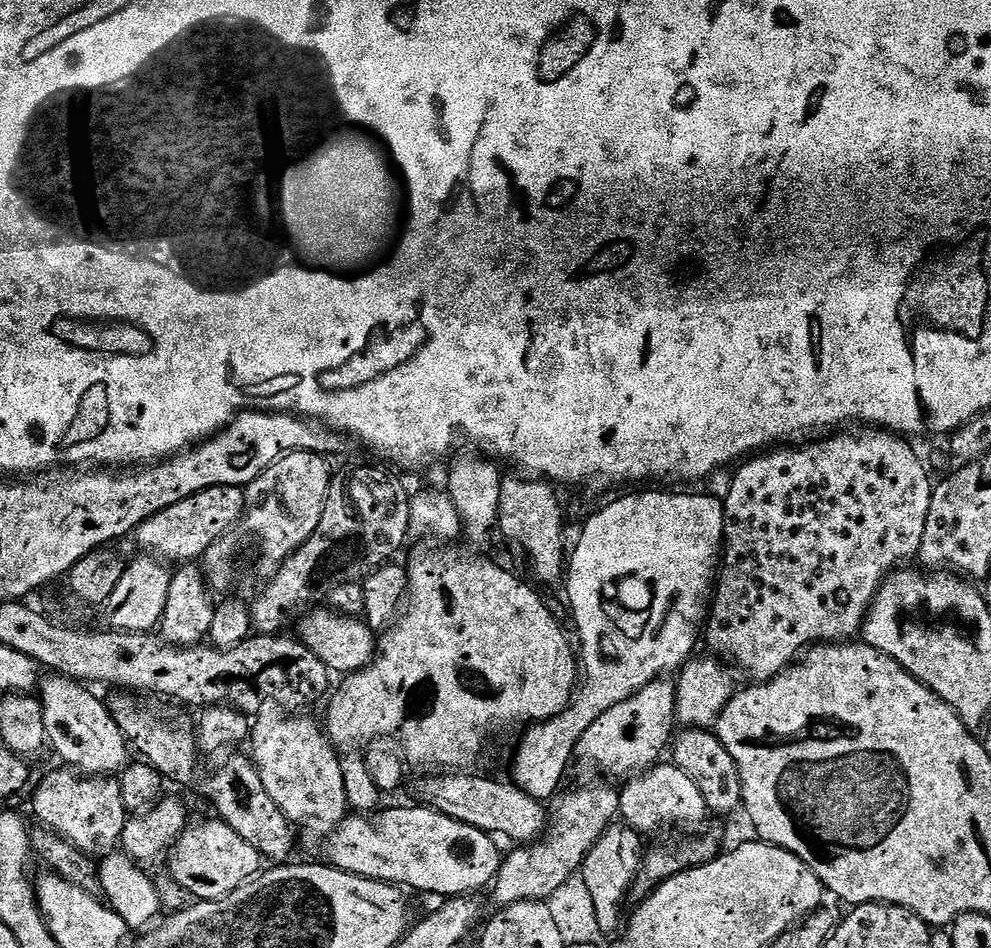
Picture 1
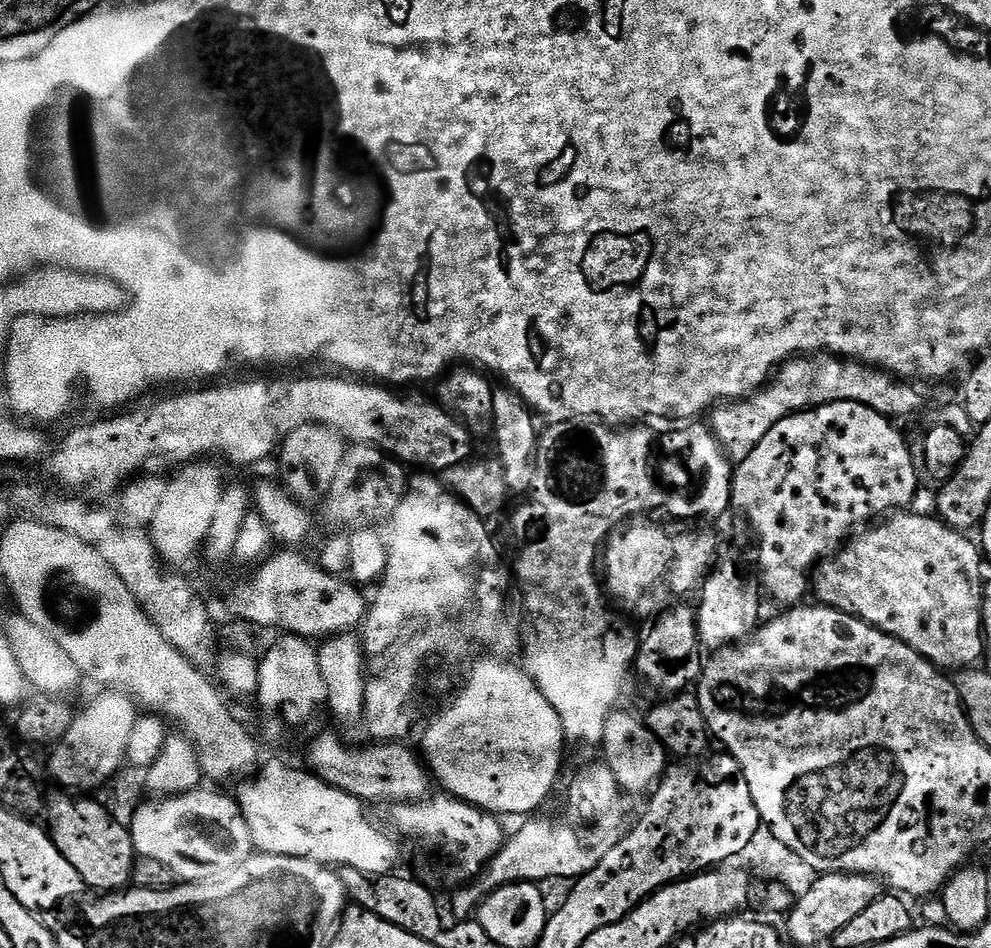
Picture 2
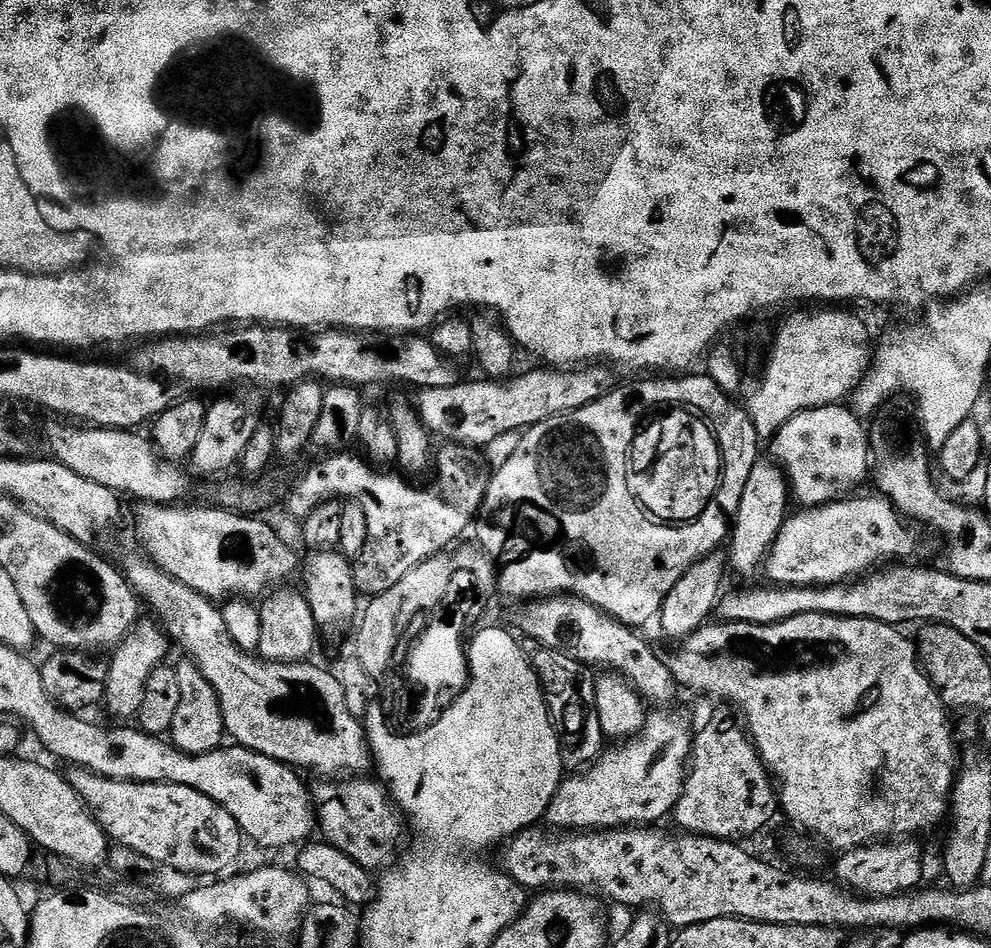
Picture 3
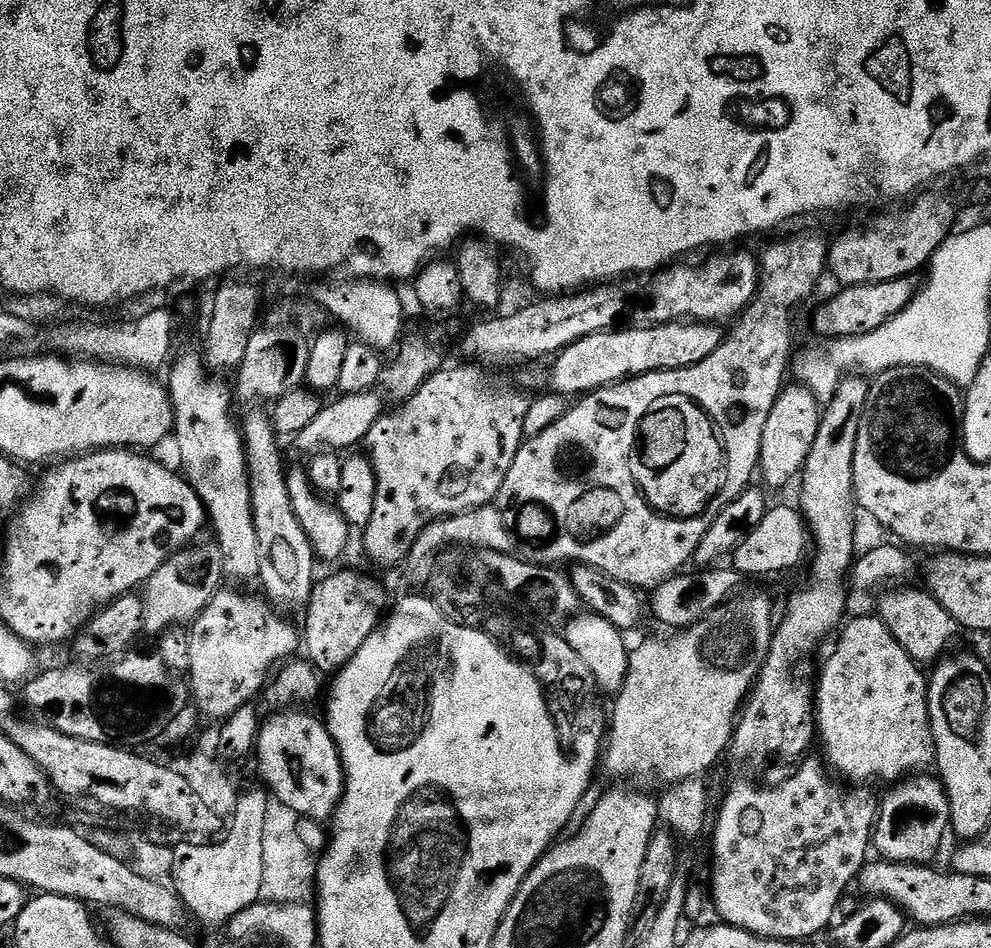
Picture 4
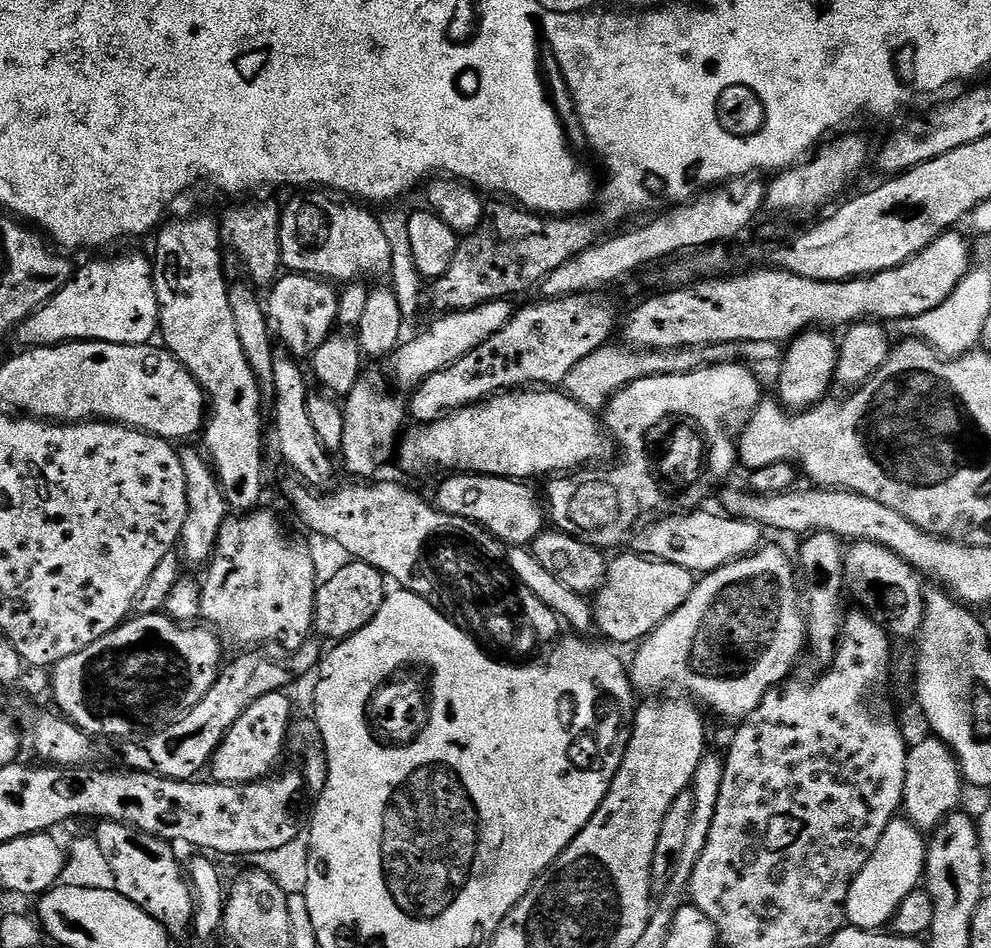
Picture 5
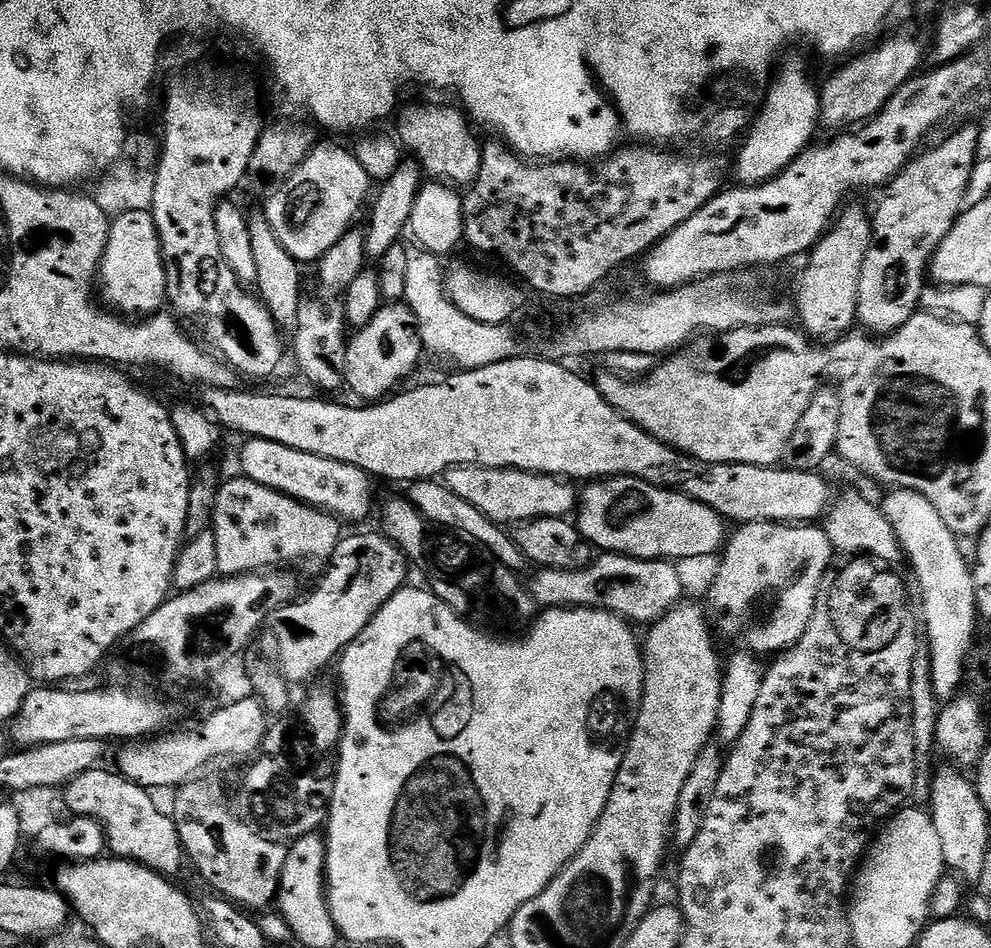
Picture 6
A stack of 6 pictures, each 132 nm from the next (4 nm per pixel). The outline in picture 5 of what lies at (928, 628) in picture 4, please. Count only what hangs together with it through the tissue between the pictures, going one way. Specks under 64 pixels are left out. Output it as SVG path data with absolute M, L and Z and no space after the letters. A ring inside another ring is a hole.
M861 539L855 541L851 547L847 549L844 557L844 579L847 591L851 595L853 592L865 604L861 605L869 613L879 617L893 637L915 637L924 627L926 588L920 585L921 573L907 564L894 550L882 544L876 544L873 540Z

